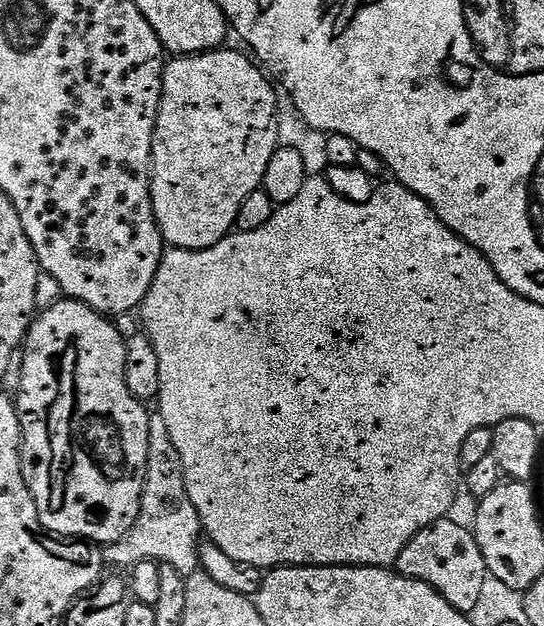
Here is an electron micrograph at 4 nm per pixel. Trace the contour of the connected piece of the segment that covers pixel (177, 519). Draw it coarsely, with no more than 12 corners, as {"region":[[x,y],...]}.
{"region":[[164,417],[149,423],[140,515],[107,566],[199,570],[203,531]]}

